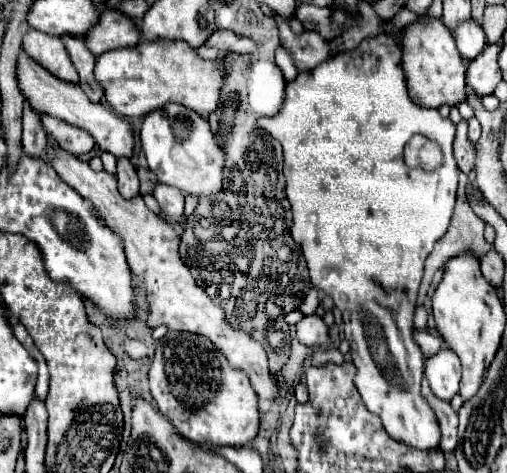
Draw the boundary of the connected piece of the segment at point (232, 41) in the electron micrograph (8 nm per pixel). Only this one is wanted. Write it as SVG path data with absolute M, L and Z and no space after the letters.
M216 30L210 40L206 40L206 44L196 48L196 52L198 56L202 56L202 60L216 60L228 52L252 52L254 46L254 40L238 36L232 30Z

